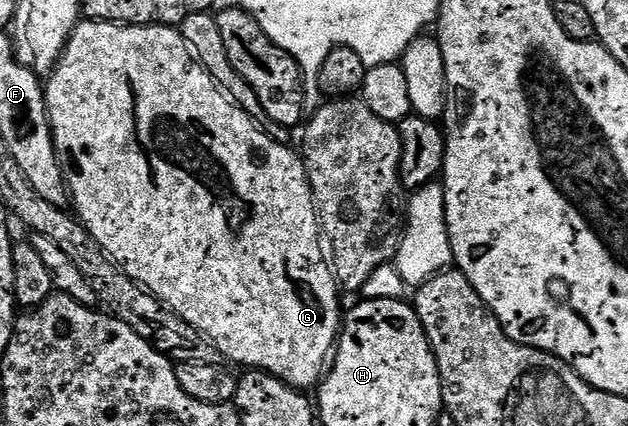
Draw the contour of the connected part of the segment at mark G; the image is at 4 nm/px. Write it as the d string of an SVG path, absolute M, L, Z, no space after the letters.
M82 20L77 26L77 30L69 36L69 42L65 44L65 49L61 53L61 58L57 60L57 65L52 73L48 74L47 84L44 86L45 102L49 108L49 118L53 128L53 142L57 148L57 158L61 168L67 171L67 184L69 186L69 196L71 198L71 209L78 221L82 221L87 227L87 231L99 243L99 247L107 256L116 263L131 280L143 286L146 291L158 297L164 305L171 311L178 313L191 327L198 329L213 346L221 352L222 358L234 361L232 364L245 365L249 369L261 369L264 373L275 375L283 383L287 383L292 389L309 391L309 388L316 386L322 380L327 369L327 362L334 352L339 340L339 334L343 328L343 308L341 309L341 297L337 283L337 274L333 272L333 266L327 260L326 250L323 248L323 237L321 223L317 215L317 205L313 201L313 189L309 186L309 172L305 170L305 163L300 152L297 153L289 145L280 145L275 139L271 139L268 133L258 122L251 120L241 108L230 99L229 94L221 86L215 83L213 76L201 66L200 61L193 56L193 50L183 39L180 28L172 25L117 25L114 21L90 21Z

